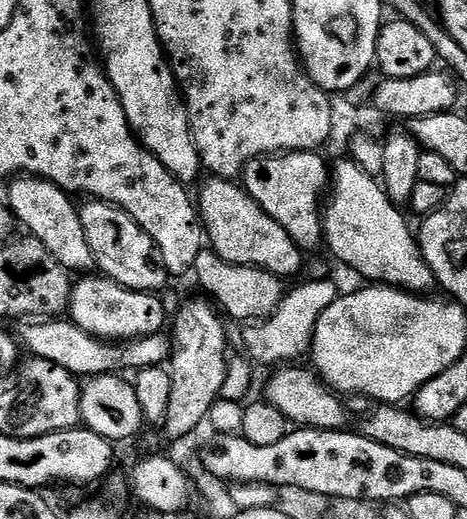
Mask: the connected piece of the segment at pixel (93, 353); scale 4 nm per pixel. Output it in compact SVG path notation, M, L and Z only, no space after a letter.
M22 318L17 321L17 339L21 347L30 351L31 357L47 360L56 366L64 366L72 375L79 378L89 378L92 376L109 376L111 374L126 374L126 371L140 368L156 368L165 365L172 355L172 340L169 335L159 334L156 336L138 336L135 340L125 342L111 342L102 340L99 336L88 334L79 324L75 324L69 318Z

